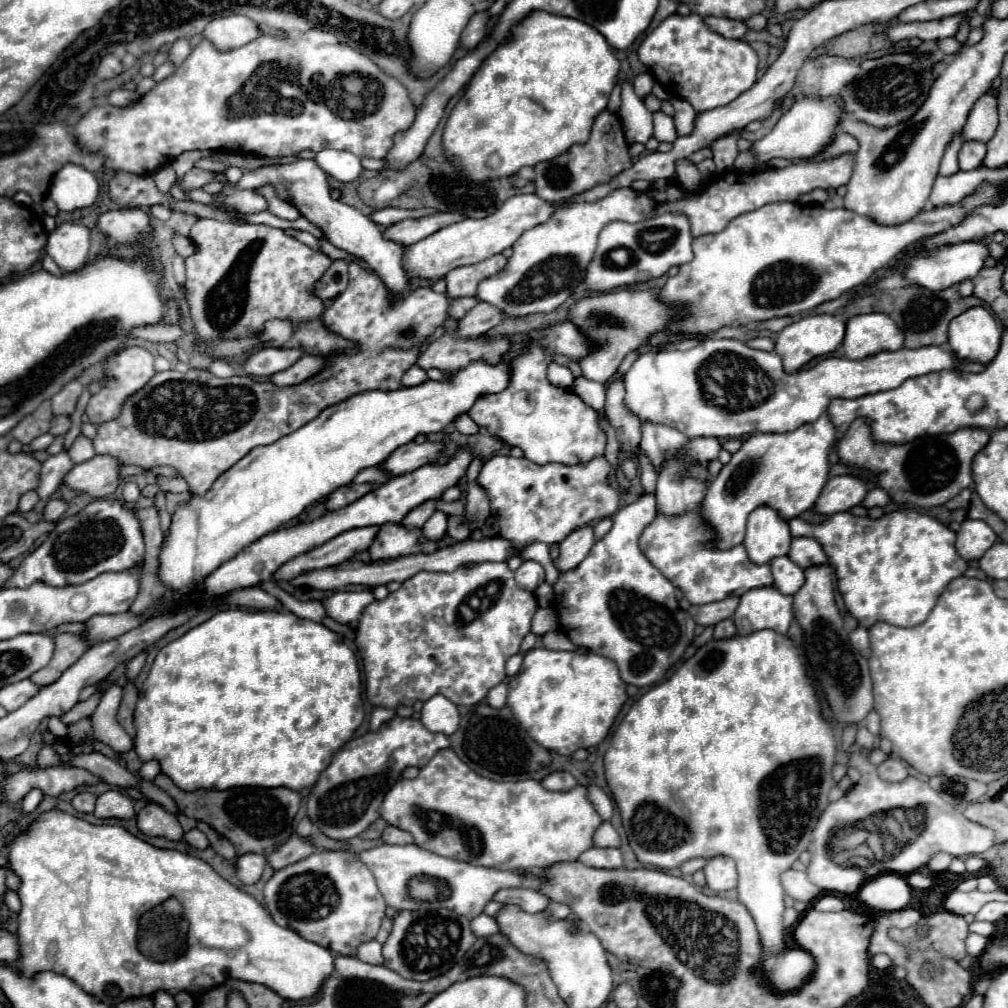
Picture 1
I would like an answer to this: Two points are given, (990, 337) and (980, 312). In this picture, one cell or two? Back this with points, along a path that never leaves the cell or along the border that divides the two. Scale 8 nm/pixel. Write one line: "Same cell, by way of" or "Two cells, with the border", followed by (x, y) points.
Same cell, by way of (989, 325)

